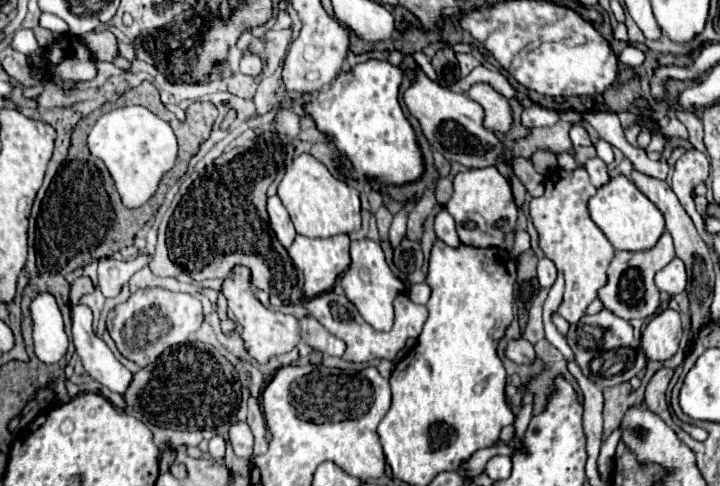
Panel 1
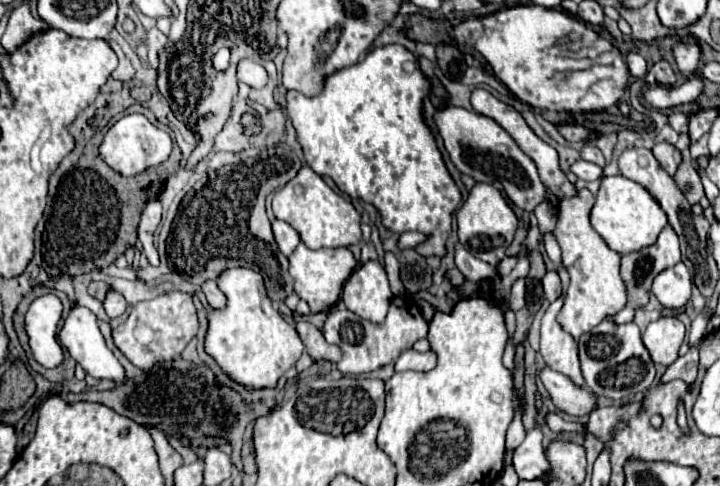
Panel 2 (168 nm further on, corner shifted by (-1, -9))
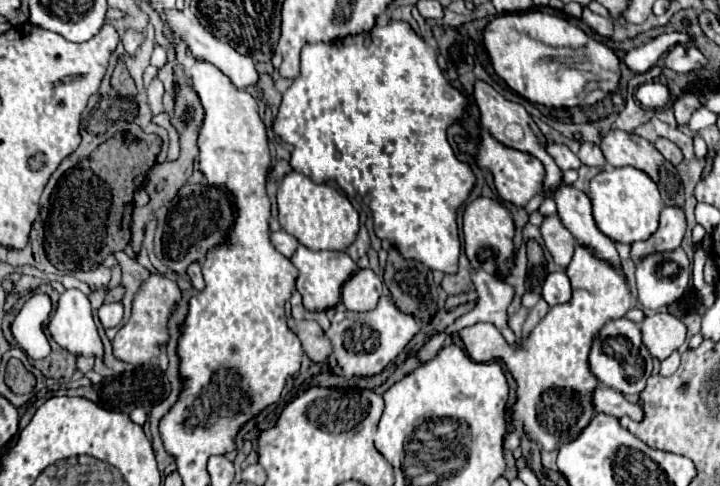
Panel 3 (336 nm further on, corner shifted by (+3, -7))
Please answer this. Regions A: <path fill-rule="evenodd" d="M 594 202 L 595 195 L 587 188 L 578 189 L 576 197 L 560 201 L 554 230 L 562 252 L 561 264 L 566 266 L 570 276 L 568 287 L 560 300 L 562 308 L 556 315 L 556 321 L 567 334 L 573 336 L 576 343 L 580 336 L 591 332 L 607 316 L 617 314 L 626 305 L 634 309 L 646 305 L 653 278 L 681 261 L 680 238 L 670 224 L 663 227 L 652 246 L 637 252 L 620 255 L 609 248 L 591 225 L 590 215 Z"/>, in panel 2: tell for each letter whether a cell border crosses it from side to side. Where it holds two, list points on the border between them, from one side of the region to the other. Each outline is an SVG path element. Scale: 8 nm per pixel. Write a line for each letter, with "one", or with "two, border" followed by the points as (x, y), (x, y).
A: two, border (622, 255), (620, 257), (619, 273), (626, 287), (628, 304)

